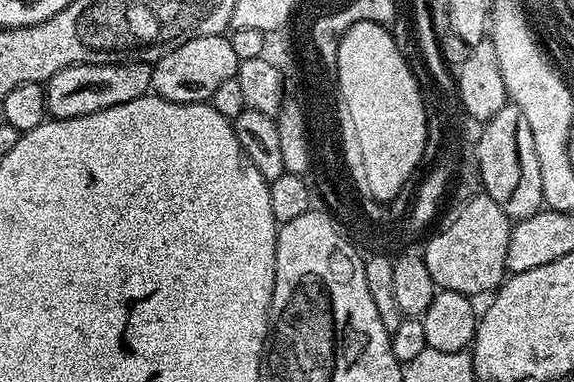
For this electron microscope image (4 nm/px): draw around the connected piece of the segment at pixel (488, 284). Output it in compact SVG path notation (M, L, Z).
M479 192L466 201L459 201L458 207L450 214L443 230L438 230L426 242L424 257L428 264L428 272L432 272L435 287L452 292L460 292L467 296L482 294L485 290L497 291L507 277L506 257L508 256L508 240L512 229L512 219L489 198L485 192Z

